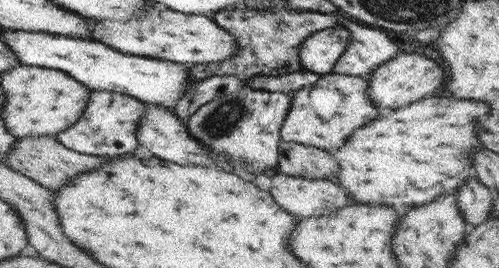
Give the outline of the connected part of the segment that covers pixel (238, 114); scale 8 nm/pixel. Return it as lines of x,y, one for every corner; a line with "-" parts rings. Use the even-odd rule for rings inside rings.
249,86
237,92
220,94
211,99
211,102
200,106
185,121
189,134
197,142
205,144
223,158
233,160
233,167
229,161
225,164
227,172
239,174
241,178
253,182
255,178
263,176
265,171
278,166
281,125
289,114
289,107
291,93
270,92

